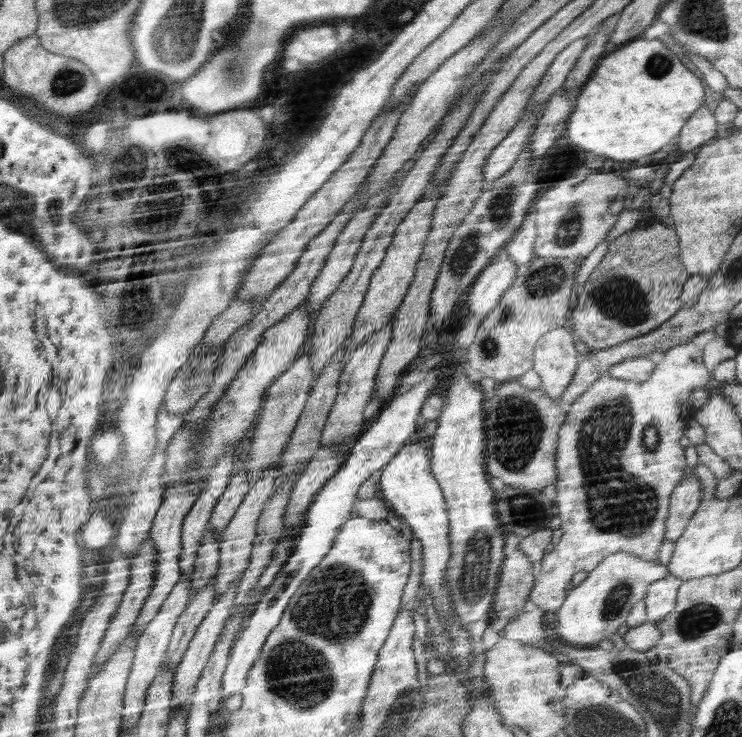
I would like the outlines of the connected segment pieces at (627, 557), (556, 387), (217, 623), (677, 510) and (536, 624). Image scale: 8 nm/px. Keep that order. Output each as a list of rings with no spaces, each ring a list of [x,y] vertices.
[[[618,551],[606,557],[584,581],[566,595],[558,612],[558,637],[560,640],[580,647],[591,647],[601,640],[610,639],[628,616],[638,601],[646,596],[649,585],[671,575],[669,568],[660,561],[646,561],[634,553]]]
[[[560,327],[546,333],[533,351],[532,368],[541,379],[541,389],[550,399],[559,397],[572,381],[580,361],[575,349],[574,333]]]
[[[240,575],[234,583],[230,583],[230,587],[226,589],[224,595],[218,597],[218,601],[216,601],[209,610],[208,616],[198,625],[197,632],[194,633],[193,640],[190,641],[185,656],[182,657],[181,662],[177,666],[174,674],[174,684],[172,684],[172,709],[170,710],[170,717],[172,717],[172,713],[176,713],[178,707],[185,706],[185,704],[191,702],[192,695],[194,695],[194,691],[196,690],[196,683],[198,683],[204,666],[208,663],[208,659],[213,653],[216,641],[219,639],[220,634],[222,634],[224,625],[227,623],[226,620],[228,620],[228,616],[230,616],[230,608],[232,608],[232,604],[234,604],[234,598],[236,598],[240,580],[242,580],[242,575]]]
[[[686,472],[676,484],[669,500],[669,510],[665,523],[664,539],[676,542],[702,502],[702,486],[694,472]]]
[[[529,606],[526,612],[520,612],[518,620],[508,624],[502,632],[500,638],[511,641],[519,641],[523,645],[531,645],[543,650],[554,650],[552,646],[546,644],[544,638],[547,636],[543,626],[543,616],[545,610],[540,606]]]

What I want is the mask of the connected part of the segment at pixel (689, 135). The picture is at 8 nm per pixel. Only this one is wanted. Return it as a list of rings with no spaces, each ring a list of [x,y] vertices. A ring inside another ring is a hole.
[[[700,106],[682,127],[676,148],[680,152],[690,152],[711,142],[721,131],[712,110],[708,106]]]

